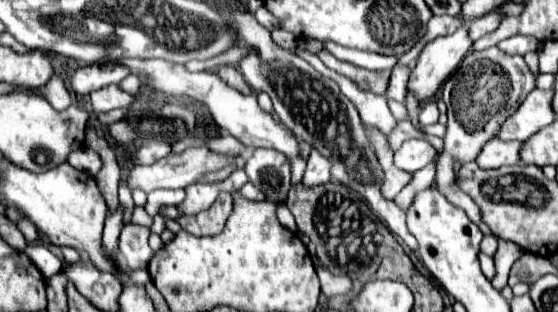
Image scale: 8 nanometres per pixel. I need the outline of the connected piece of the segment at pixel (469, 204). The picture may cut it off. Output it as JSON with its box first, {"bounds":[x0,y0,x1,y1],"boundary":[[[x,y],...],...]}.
{"bounds":[436,48,536,234],"boundary":[[[488,48],[482,52],[470,52],[458,70],[444,82],[442,86],[442,98],[448,106],[448,130],[444,136],[444,150],[436,160],[436,184],[440,192],[458,208],[462,208],[472,222],[480,226],[480,230],[486,234],[486,226],[480,222],[478,206],[460,192],[452,180],[454,176],[454,164],[466,164],[472,162],[478,156],[478,150],[492,138],[496,138],[502,122],[512,116],[524,96],[528,96],[534,90],[536,78],[528,70],[522,56],[510,56],[502,50]]]}

